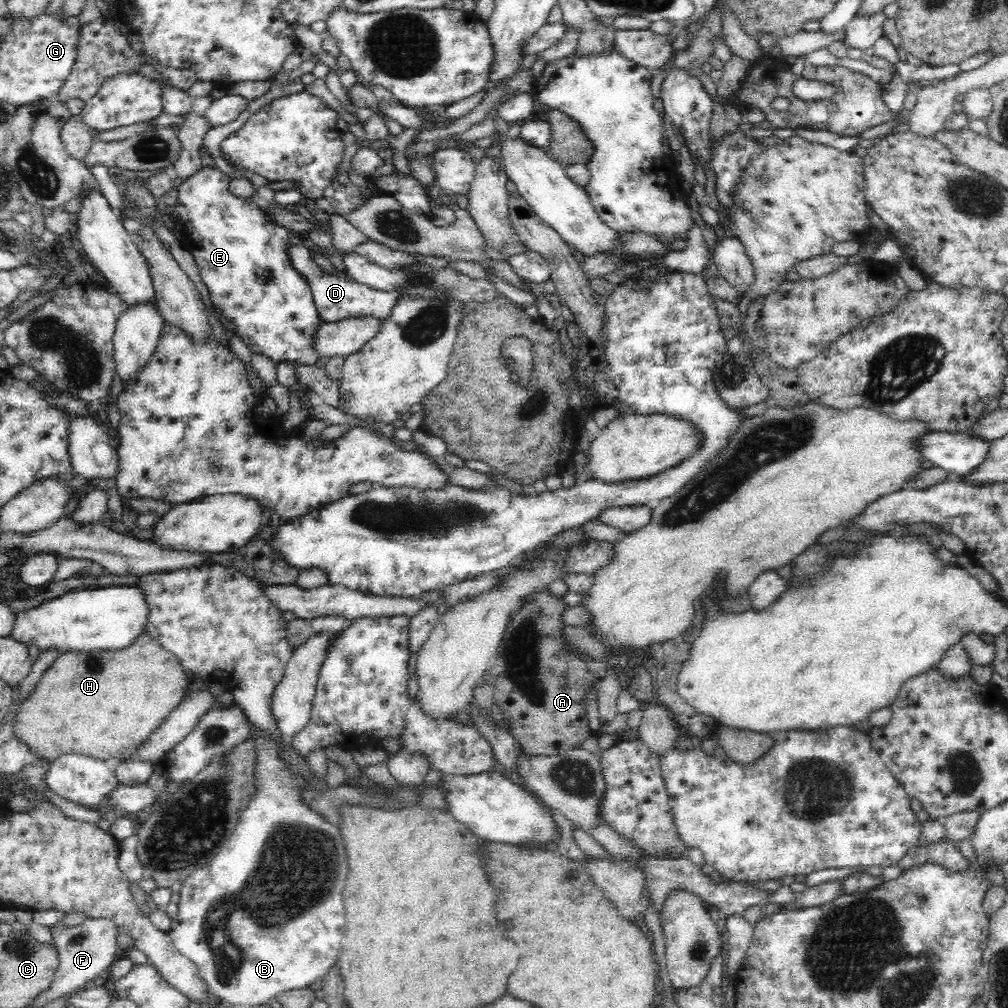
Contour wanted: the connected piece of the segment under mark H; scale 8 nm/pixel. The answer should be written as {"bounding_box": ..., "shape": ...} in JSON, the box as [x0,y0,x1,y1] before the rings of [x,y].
{"bounding_box":[14,632,190,768],"shape":[[[144,632],[138,636],[128,648],[123,649],[102,649],[91,651],[66,651],[62,652],[54,662],[48,666],[48,670],[42,674],[38,686],[34,688],[32,696],[24,702],[19,714],[16,716],[16,725],[14,735],[22,740],[32,751],[33,755],[40,755],[42,758],[47,758],[49,762],[53,762],[60,755],[66,753],[80,753],[84,755],[95,756],[99,760],[110,762],[112,768],[116,768],[120,762],[128,761],[138,752],[141,745],[158,729],[164,719],[166,719],[172,710],[180,704],[184,699],[184,694],[187,695],[188,686],[190,686],[190,678],[188,678],[188,671],[182,667],[182,661],[171,652],[168,652],[162,645],[153,639],[150,634]]]}

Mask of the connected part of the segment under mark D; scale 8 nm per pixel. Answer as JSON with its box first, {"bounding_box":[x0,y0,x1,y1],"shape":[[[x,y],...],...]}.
{"bounding_box":[291,244,398,323],"shape":[[[305,244],[296,245],[291,249],[291,260],[294,267],[302,276],[306,277],[311,285],[318,313],[322,317],[322,322],[333,323],[339,320],[355,317],[355,316],[373,316],[382,320],[387,319],[393,311],[394,306],[398,302],[398,293],[380,292],[372,288],[358,284],[350,275],[339,272],[334,269],[332,271],[322,270],[314,261],[313,253],[307,249]]]}

